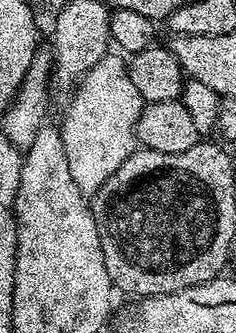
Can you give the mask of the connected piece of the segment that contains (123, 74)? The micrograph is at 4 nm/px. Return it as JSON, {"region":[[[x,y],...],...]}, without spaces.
{"region":[[[115,51],[108,52],[84,73],[71,99],[71,110],[61,120],[63,143],[77,187],[83,194],[90,195],[99,190],[101,183],[105,183],[121,163],[125,163],[130,153],[135,152],[135,124],[145,103],[141,95],[137,95],[133,79],[129,79],[127,61]]]}

